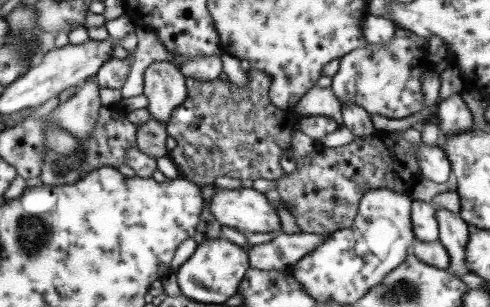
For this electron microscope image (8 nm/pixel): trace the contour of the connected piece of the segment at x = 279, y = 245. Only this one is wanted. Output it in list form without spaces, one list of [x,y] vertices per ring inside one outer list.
[[[278,233],[268,243],[254,245],[249,254],[249,268],[258,270],[291,269],[305,254],[313,251],[329,236],[320,234],[297,233],[286,235]]]

